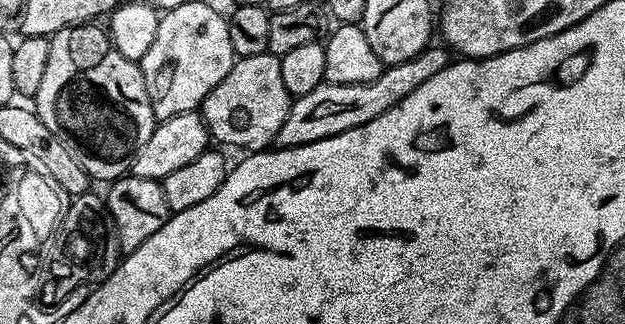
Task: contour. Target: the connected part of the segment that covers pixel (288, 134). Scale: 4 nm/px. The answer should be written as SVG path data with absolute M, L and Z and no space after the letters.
M431 46L425 48L420 54L416 54L416 58L408 62L383 67L381 74L371 84L327 84L323 82L320 86L316 86L316 90L297 97L291 103L288 118L284 118L284 126L280 126L274 144L280 148L304 146L317 140L332 138L336 134L344 134L344 130L364 126L372 122L372 118L380 118L384 110L399 104L405 96L412 94L412 90L416 90L416 86L428 82L432 74L440 74L440 70L444 70L451 64L451 53L445 47L442 48Z

